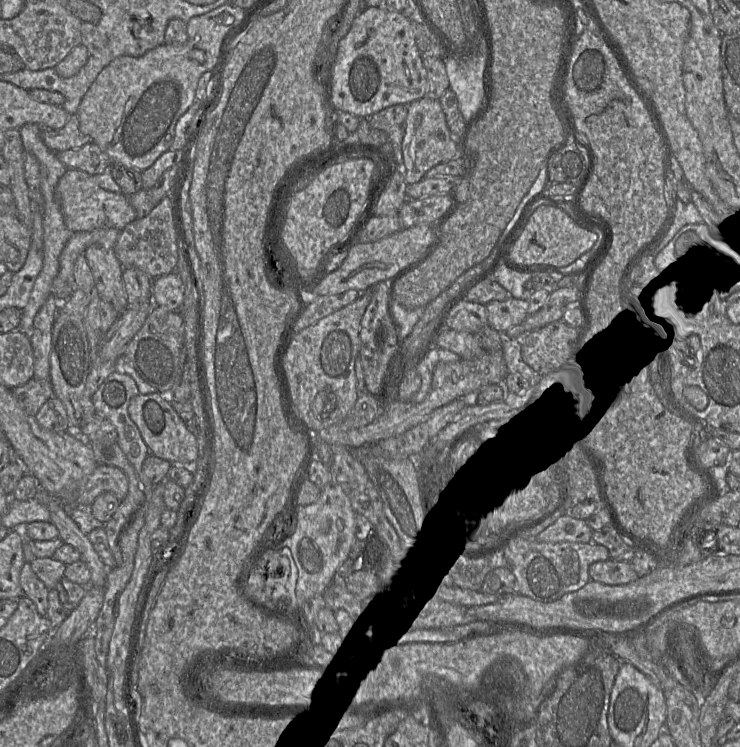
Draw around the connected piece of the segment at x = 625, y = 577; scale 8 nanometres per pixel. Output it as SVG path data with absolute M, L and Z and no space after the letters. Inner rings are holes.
M612 559L592 563L588 572L591 580L610 586L629 584L639 578L630 562Z

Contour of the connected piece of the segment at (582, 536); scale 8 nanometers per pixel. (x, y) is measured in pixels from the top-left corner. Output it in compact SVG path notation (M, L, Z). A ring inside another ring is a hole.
M567 515L561 516L552 525L536 536L536 541L547 543L575 542L589 543L593 530L585 520L579 520Z

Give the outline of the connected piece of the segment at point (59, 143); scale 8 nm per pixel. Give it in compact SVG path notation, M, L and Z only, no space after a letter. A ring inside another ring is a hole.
M76 114L70 115L65 126L59 130L42 130L44 144L55 153L80 148L92 142L90 136L80 130L79 119Z

